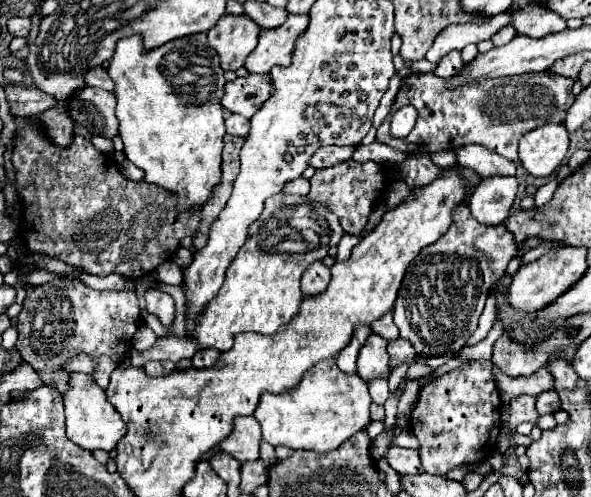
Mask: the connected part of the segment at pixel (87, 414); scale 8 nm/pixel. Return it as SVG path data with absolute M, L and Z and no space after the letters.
M72 372L68 384L70 384L70 388L68 388L68 392L64 392L64 412L66 412L68 438L84 450L102 448L102 450L110 452L118 444L118 440L126 434L124 420L118 416L116 408L112 408L112 404L108 404L106 392L96 384L96 380L92 376Z

